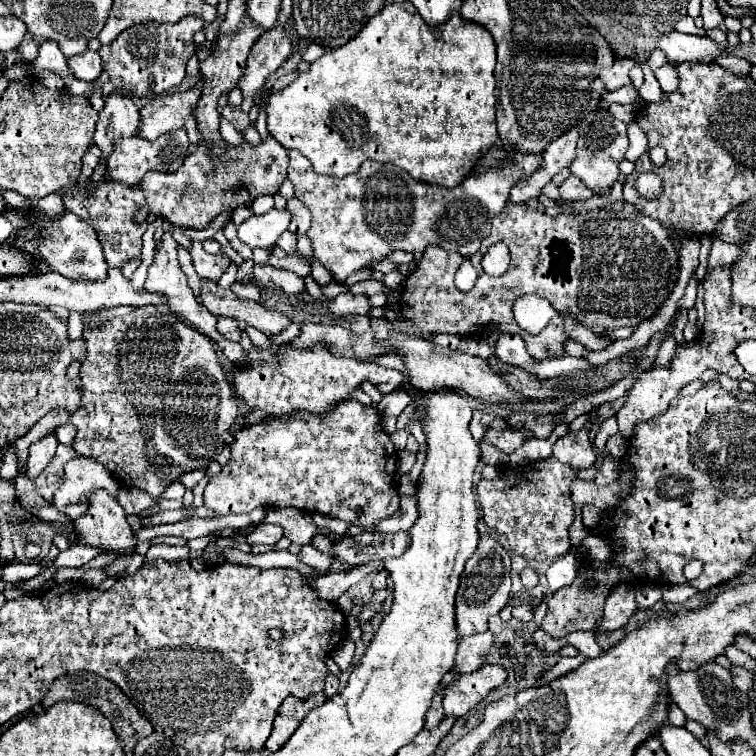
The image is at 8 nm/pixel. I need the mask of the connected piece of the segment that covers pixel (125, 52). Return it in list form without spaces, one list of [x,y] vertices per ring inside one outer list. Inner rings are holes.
[[[198,15],[184,17],[178,23],[140,23],[122,31],[110,45],[100,47],[102,67],[108,71],[114,89],[122,95],[136,97],[154,97],[164,91],[170,91],[186,77],[186,61],[194,53],[196,45],[192,35],[202,31],[204,19]]]

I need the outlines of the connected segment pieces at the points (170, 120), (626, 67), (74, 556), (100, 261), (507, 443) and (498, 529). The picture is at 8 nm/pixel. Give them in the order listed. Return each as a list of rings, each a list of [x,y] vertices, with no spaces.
[[[202,83],[186,93],[174,93],[174,95],[162,95],[152,99],[148,105],[140,109],[140,125],[136,131],[136,137],[154,141],[162,133],[170,129],[184,127],[184,121],[196,107],[200,99]]]
[[[616,59],[614,65],[610,69],[604,69],[600,73],[602,77],[602,83],[606,85],[608,91],[614,91],[614,89],[620,89],[622,85],[630,85],[630,77],[628,77],[628,71],[636,65],[634,59]]]
[[[72,545],[66,551],[58,553],[56,559],[46,563],[46,567],[82,567],[96,557],[94,549],[86,549],[86,545]]]
[[[64,211],[56,221],[40,225],[42,243],[38,245],[38,255],[50,265],[52,271],[62,273],[70,279],[102,279],[106,277],[106,261],[102,255],[102,245],[96,239],[96,231],[86,225],[80,217]]]
[[[492,429],[492,431],[486,431],[486,441],[504,453],[512,453],[514,449],[518,449],[526,441],[526,437],[514,429],[504,429],[504,431]]]
[[[542,459],[534,465],[516,465],[502,469],[500,479],[482,479],[478,483],[478,503],[488,529],[508,541],[510,551],[528,559],[544,561],[562,557],[570,549],[568,527],[574,521],[570,483],[576,471],[560,461]]]

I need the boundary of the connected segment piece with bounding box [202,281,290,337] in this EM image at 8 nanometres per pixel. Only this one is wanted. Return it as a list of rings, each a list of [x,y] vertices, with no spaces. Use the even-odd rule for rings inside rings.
[[[202,281],[202,303],[214,317],[232,317],[246,321],[266,337],[274,337],[290,325],[290,319],[284,313],[266,309],[256,301],[242,299],[232,289],[222,289],[214,281]]]

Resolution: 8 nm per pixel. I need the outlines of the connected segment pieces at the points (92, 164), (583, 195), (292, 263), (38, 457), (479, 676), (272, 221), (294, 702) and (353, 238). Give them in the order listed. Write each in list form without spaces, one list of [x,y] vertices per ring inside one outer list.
[[[92,143],[92,145],[88,147],[88,151],[86,151],[86,155],[82,157],[82,173],[84,173],[84,177],[88,177],[88,179],[92,177],[94,169],[96,169],[98,163],[100,163],[100,159],[102,159],[102,153],[100,153],[98,145]]]
[[[570,175],[562,185],[560,185],[560,195],[564,199],[572,199],[572,201],[586,201],[590,197],[594,197],[594,191],[590,191],[578,177]]]
[[[286,255],[284,259],[278,259],[278,257],[270,257],[270,263],[274,267],[280,267],[280,269],[288,269],[288,271],[294,271],[296,275],[300,277],[308,277],[310,275],[310,259],[308,257],[302,257],[302,255]]]
[[[54,429],[42,437],[38,443],[30,445],[28,449],[28,455],[30,455],[30,471],[28,471],[28,477],[34,479],[42,473],[42,469],[52,461],[54,453],[56,453],[56,447],[58,447],[58,439],[54,435]]]
[[[484,665],[482,669],[462,675],[458,681],[446,687],[444,713],[462,717],[472,711],[488,693],[500,687],[508,679],[508,671],[502,665]]]
[[[272,207],[266,215],[252,215],[248,221],[244,221],[237,229],[237,236],[252,249],[267,249],[288,229],[290,219],[292,215],[288,209]]]
[[[322,693],[308,697],[308,699],[298,699],[298,697],[288,697],[280,709],[278,715],[274,719],[274,729],[272,735],[266,741],[266,749],[268,751],[278,751],[288,737],[292,737],[292,733],[298,729],[300,721],[318,705],[322,705],[326,701],[326,697]]]
[[[494,145],[458,187],[446,189],[414,181],[398,167],[370,159],[364,161],[354,175],[344,179],[326,177],[314,173],[302,153],[288,151],[288,155],[288,179],[294,185],[294,197],[312,213],[312,227],[306,233],[312,241],[312,257],[320,261],[338,283],[344,283],[364,267],[380,263],[396,249],[424,253],[428,245],[436,245],[462,253],[464,257],[474,255],[482,239],[490,233],[490,221],[506,207],[512,185],[532,175],[542,163],[542,155],[512,155],[506,153],[502,145]]]

